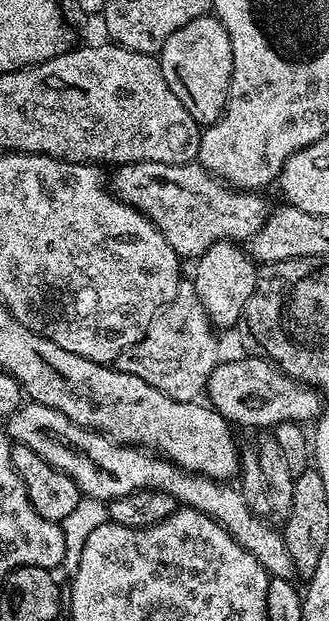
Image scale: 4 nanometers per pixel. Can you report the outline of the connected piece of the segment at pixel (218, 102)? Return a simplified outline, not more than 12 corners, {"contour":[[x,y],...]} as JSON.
{"contour":[[215,16],[171,32],[163,80],[204,128],[225,113],[233,45]]}

